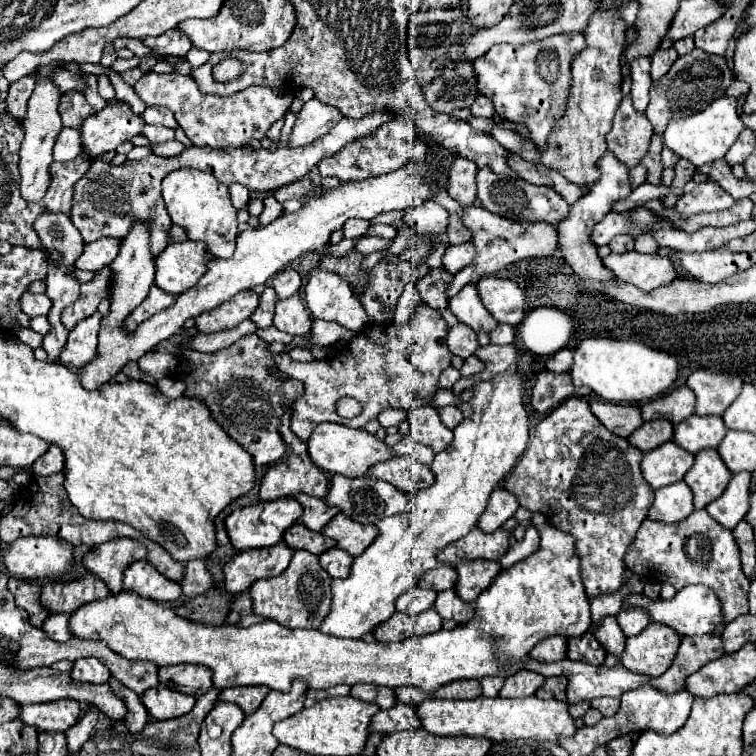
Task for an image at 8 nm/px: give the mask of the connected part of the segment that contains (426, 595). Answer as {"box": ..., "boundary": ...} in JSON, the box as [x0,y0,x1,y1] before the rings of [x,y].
{"box":[396,586,436,616],"boundary":[[[414,586],[414,588],[406,590],[406,592],[396,600],[396,608],[398,608],[400,612],[418,616],[420,612],[432,608],[432,606],[434,606],[434,600],[436,600],[436,590],[428,590],[428,588]]]}

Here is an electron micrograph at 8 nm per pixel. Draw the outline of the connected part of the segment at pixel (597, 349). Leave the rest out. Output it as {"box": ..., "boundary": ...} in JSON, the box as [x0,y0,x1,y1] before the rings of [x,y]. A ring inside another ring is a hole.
{"box":[570,338,678,402],"boundary":[[[586,338],[574,349],[574,364],[570,368],[574,386],[590,386],[608,402],[640,402],[664,394],[678,376],[678,362],[666,354],[634,340]]]}

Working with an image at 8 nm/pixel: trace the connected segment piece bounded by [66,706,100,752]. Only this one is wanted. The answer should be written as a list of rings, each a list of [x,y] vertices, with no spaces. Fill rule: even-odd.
[[[90,706],[88,712],[66,732],[66,742],[68,742],[68,752],[78,752],[82,744],[90,738],[96,722],[98,722],[100,710],[96,706]]]

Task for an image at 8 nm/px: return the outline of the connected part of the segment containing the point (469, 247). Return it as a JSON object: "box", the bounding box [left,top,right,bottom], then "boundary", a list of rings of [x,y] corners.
{"box":[444,242,476,274],"boundary":[[[472,242],[450,246],[444,254],[444,268],[450,274],[456,274],[460,268],[470,264],[470,260],[474,260],[474,256],[476,256],[476,246]]]}

